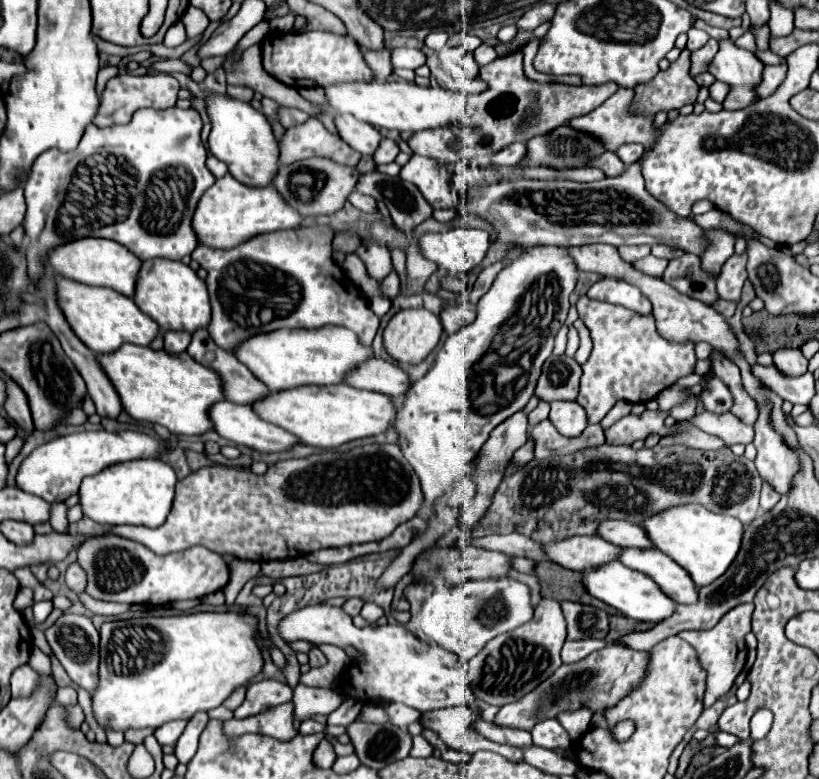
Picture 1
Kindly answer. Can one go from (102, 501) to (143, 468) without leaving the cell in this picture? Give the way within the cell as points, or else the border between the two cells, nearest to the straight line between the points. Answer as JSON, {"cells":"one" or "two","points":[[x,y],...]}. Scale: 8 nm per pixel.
{"cells":"one","points":[[123,487]]}

